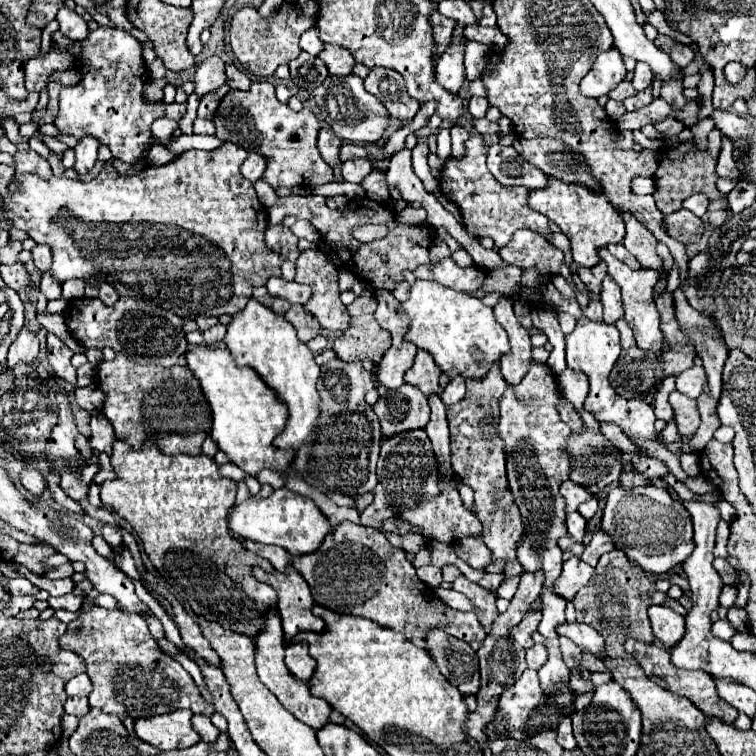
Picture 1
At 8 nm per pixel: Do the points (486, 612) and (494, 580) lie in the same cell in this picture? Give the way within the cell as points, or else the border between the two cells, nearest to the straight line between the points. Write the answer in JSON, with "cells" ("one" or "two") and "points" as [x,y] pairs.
{"cells":"two","points":[[479,583],[483,588],[486,588],[488,591],[495,593]]}

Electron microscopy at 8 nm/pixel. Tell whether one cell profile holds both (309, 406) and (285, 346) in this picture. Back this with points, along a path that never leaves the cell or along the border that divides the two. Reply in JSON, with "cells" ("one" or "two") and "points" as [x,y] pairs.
{"cells":"one","points":[[296,376]]}

